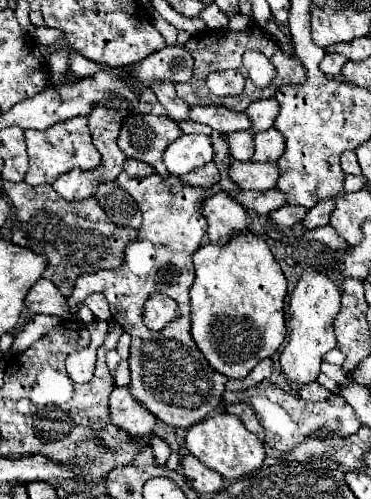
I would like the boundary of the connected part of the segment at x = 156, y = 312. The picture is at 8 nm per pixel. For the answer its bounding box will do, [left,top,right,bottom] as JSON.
[143,294,177,330]

